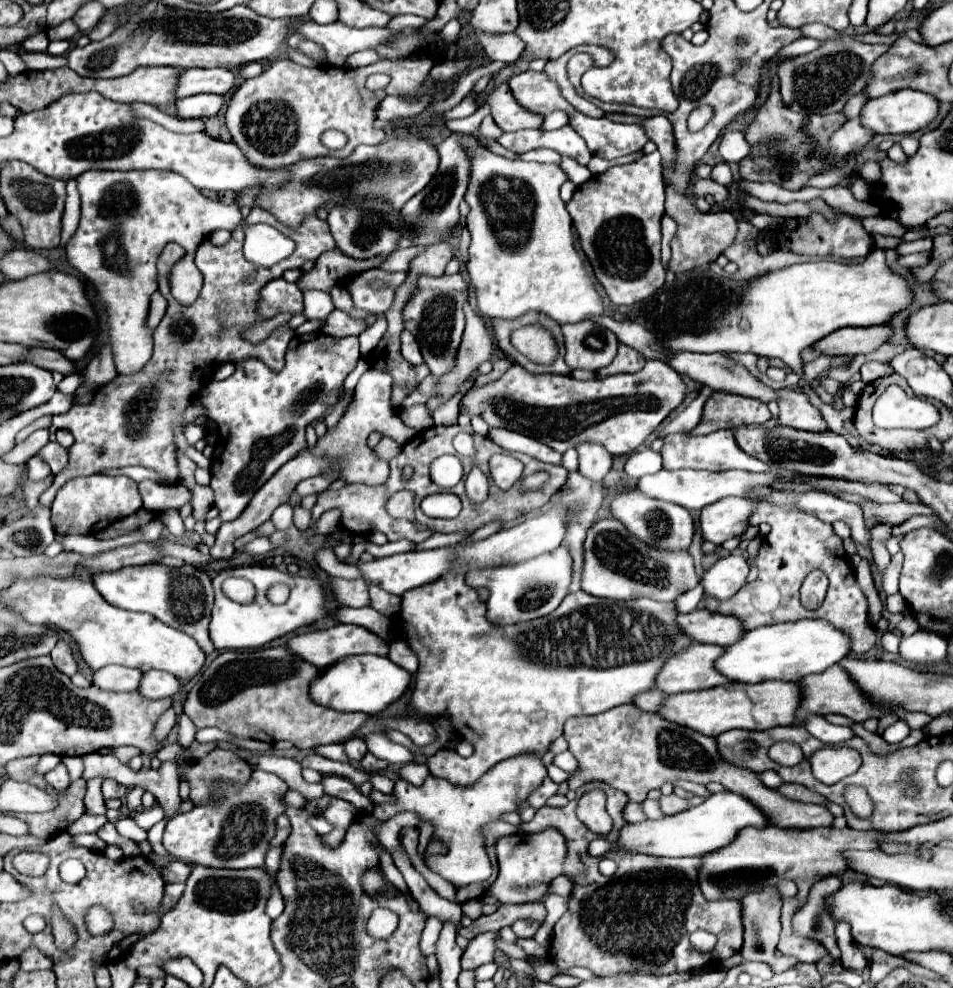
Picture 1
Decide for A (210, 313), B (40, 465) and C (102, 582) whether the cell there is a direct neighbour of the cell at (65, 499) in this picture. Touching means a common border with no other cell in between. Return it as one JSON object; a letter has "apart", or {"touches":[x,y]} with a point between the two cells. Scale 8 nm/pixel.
{"A":{"touches":[67,481]},"B":"apart","C":"apart"}

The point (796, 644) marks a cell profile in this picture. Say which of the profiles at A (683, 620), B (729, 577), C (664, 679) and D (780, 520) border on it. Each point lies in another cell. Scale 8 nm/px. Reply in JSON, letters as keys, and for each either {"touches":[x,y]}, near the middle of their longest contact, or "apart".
{"A":{"touches":[735,639]},"B":"apart","C":{"touches":[715,669]},"D":{"touches":[805,619]}}

